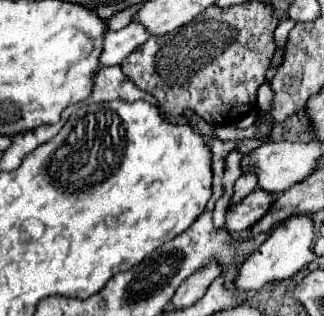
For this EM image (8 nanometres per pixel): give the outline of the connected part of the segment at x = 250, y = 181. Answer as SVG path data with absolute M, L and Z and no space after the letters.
M246 173L246 175L240 175L238 179L236 179L236 183L234 183L234 193L232 193L232 197L230 197L230 205L232 203L240 203L246 195L250 195L254 189L258 187L258 179L256 179L256 175L254 173Z

